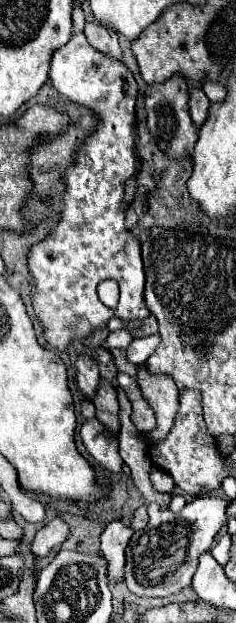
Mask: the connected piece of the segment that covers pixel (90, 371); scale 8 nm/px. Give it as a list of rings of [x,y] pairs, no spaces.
[[[83,353],[77,357],[75,363],[75,371],[77,371],[77,387],[83,393],[83,397],[87,401],[93,401],[97,395],[97,387],[99,387],[99,367],[95,363],[95,359],[89,353]]]

